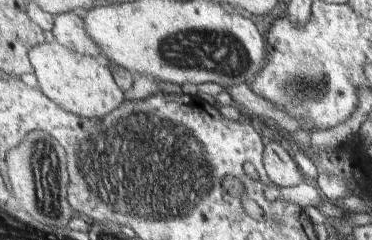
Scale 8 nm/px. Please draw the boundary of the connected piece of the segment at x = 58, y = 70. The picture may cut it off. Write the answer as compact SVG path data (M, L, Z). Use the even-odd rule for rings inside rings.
M58 41L40 43L29 51L38 85L50 100L78 117L104 118L124 104L124 91L114 80L109 63L70 50Z

